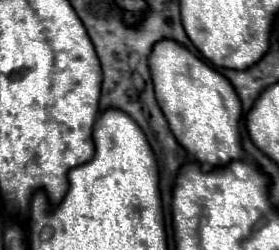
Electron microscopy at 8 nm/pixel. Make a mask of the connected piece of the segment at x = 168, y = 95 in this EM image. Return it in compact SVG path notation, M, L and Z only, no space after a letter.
M167 39L153 47L149 67L157 103L163 109L175 139L191 153L193 161L203 171L227 167L231 161L245 159L239 135L241 103L231 83L219 71L197 59L179 43Z

